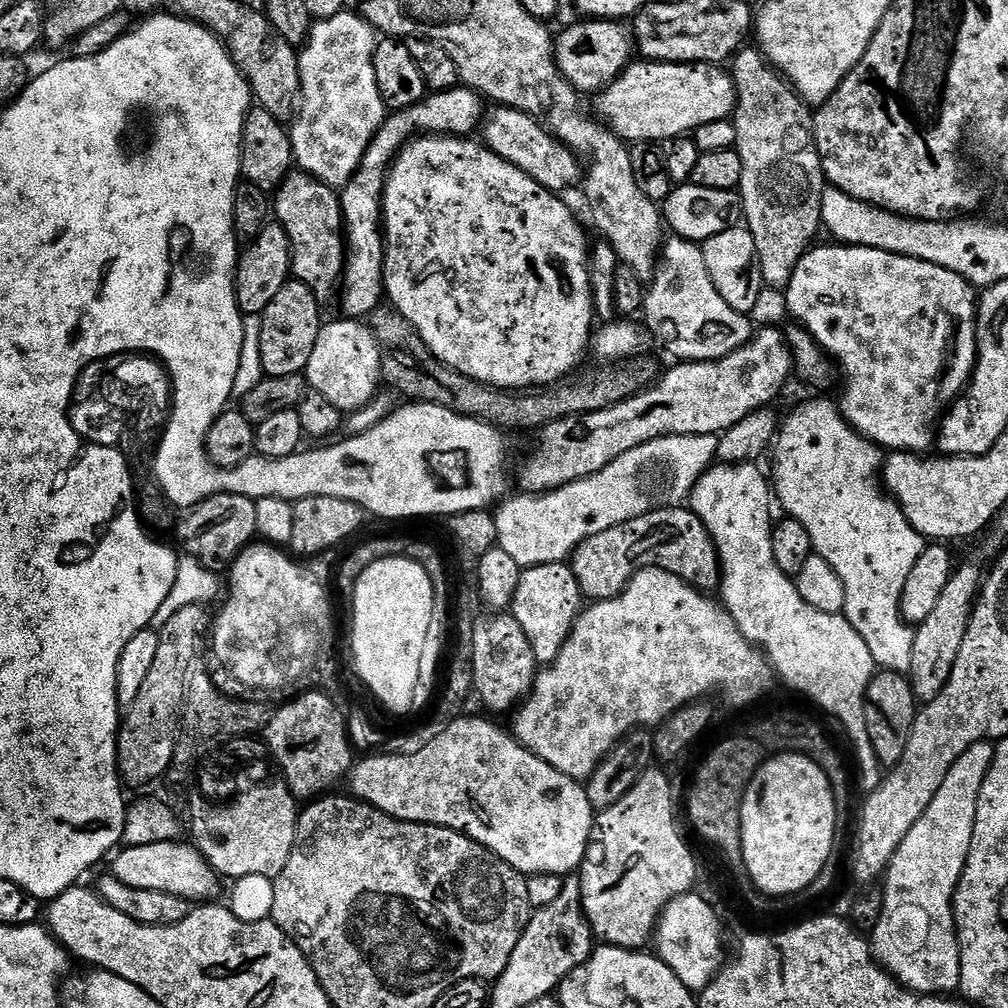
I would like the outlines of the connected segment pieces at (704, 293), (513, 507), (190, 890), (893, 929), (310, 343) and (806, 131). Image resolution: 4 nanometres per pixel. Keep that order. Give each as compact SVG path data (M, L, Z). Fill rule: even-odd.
M671 239L663 241L656 275L644 293L643 323L649 333L655 336L656 332L665 350L677 356L677 361L726 358L752 339L751 319L722 302L722 294L718 294L706 270L703 247L691 240Z
M663 436L628 450L614 462L610 462L610 466L579 479L578 482L568 483L540 495L516 494L516 497L510 500L505 499L497 505L494 512L495 526L498 529L497 547L505 550L521 569L532 568L534 565L563 563L586 539L600 534L603 530L621 525L622 522L628 522L631 518L638 518L646 512L653 511L653 508L661 503L660 498L664 496L667 505L676 506L685 503L691 497L692 488L700 480L701 474L715 461L716 453L712 451L712 443L715 441L716 436Z
M172 840L121 847L115 853L117 856L110 868L111 875L116 876L118 882L126 882L126 886L134 886L138 890L165 892L171 896L181 896L189 902L215 901L220 892L221 877L197 848L191 843L182 843Z
M991 743L975 744L966 750L966 754L962 754L962 758L958 758L958 762L954 762L954 766L950 766L950 774L946 774L942 786L938 786L934 802L930 802L922 818L910 826L910 834L902 838L902 846L898 846L882 877L882 918L870 932L873 957L903 988L922 996L948 996L960 987L960 939L956 937L956 914L952 911L952 900L956 896L956 888L970 854L970 842L974 838L978 794L982 790L982 782L986 782L995 753Z
M289 279L288 283L282 286L282 290L278 290L274 302L270 302L270 306L266 306L260 316L262 370L265 376L299 376L307 369L310 354L314 354L314 342L318 342L322 327L320 308L321 301L317 300L310 286L306 286L301 280Z
M744 46L740 48L730 60L730 75L732 77L732 84L736 88L736 110L734 113L734 123L736 125L736 153L742 158L742 178L740 179L740 186L738 195L742 205L742 220L746 225L749 234L754 238L754 246L756 247L756 257L760 263L760 279L765 285L768 284L772 288L783 289L788 283L788 279L792 277L794 266L798 266L801 258L810 251L813 247L816 235L822 232L821 218L822 218L822 196L826 187L824 178L824 171L822 170L822 162L818 154L818 146L816 139L812 133L812 117L814 115L813 109L804 103L804 100L796 93L795 88L764 59L764 53L757 50L755 47L749 48Z

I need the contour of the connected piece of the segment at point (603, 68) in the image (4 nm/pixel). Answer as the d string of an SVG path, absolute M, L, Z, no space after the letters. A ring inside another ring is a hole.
M588 18L583 22L567 25L563 29L564 33L555 37L554 51L558 70L577 92L602 92L628 67L634 56L634 39L633 33L624 27L620 22Z

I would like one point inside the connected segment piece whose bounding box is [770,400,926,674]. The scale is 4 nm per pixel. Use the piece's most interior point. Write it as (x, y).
(826, 476)

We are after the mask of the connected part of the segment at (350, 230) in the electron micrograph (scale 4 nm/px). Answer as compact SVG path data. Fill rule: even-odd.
M457 86L449 92L433 92L425 95L419 104L392 112L385 119L376 137L370 142L366 154L355 176L344 185L339 193L340 208L344 211L346 233L346 255L342 273L342 296L344 312L348 318L367 318L374 309L381 307L384 291L384 245L386 237L382 231L382 201L386 173L400 149L409 140L421 134L467 137L481 127L486 116L486 104L480 93L470 88ZM381 299L381 300L380 300Z

